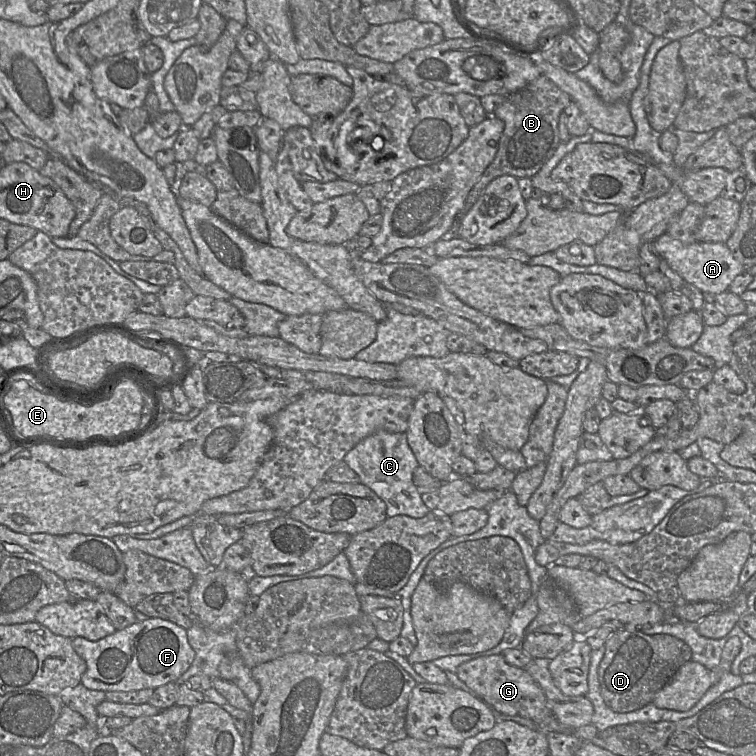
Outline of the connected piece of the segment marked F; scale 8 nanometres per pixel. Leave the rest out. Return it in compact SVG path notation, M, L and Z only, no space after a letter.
M156 617L137 621L97 641L75 637L72 644L87 665L81 683L88 689L104 692L155 689L169 682L178 682L195 658L187 630L174 622Z

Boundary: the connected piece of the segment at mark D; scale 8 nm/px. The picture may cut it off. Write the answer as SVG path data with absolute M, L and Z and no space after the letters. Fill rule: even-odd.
M615 629L607 639L598 668L600 692L614 712L628 713L652 703L655 695L673 678L679 668L691 660L691 648L669 634L645 634L640 630Z

